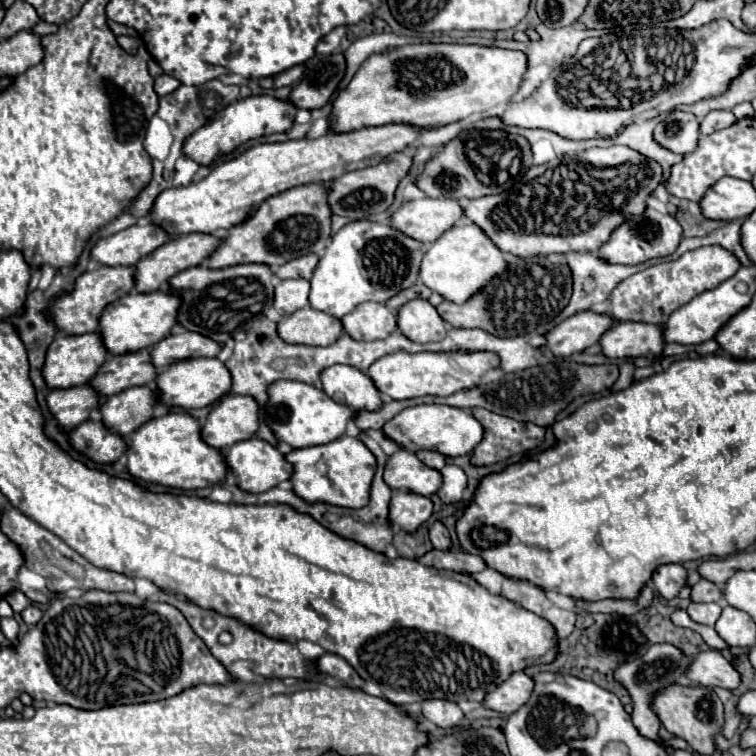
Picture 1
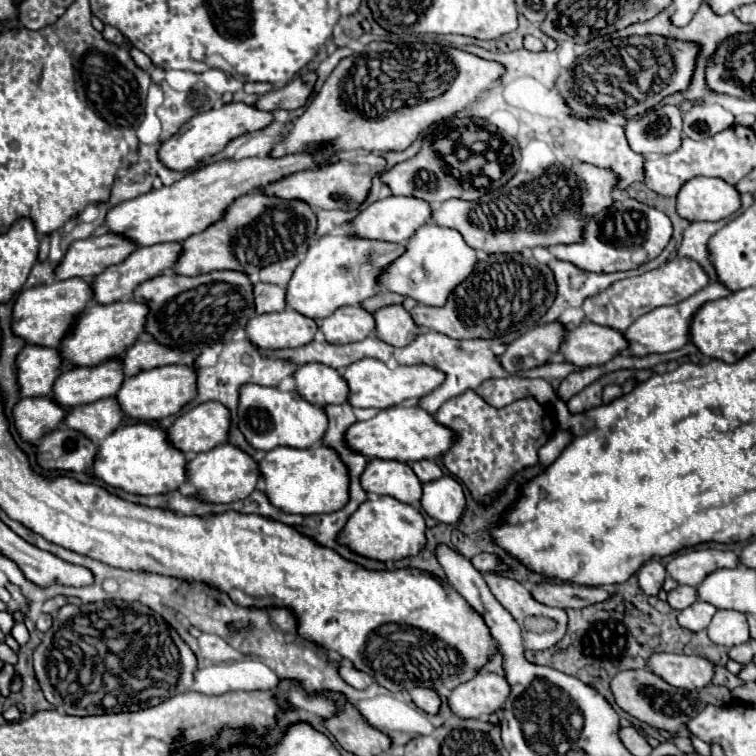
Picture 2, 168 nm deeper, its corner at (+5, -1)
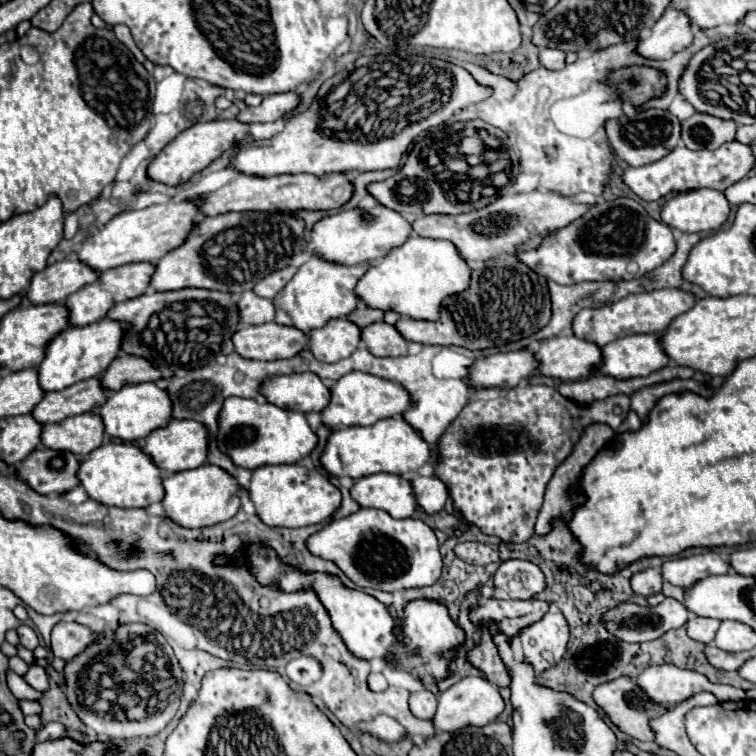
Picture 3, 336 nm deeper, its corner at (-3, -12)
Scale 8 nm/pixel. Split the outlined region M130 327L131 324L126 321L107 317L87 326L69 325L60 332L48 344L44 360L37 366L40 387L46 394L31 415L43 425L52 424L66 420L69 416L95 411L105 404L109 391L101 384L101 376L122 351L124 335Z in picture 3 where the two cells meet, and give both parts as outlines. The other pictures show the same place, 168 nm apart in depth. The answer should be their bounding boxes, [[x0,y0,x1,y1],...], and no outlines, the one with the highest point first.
[[37,318,131,392],[31,377,109,425]]

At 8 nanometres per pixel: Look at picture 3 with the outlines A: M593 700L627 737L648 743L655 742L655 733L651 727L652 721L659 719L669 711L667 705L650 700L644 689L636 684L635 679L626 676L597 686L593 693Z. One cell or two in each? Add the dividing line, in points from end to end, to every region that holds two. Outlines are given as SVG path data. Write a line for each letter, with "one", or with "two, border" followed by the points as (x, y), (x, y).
A: one

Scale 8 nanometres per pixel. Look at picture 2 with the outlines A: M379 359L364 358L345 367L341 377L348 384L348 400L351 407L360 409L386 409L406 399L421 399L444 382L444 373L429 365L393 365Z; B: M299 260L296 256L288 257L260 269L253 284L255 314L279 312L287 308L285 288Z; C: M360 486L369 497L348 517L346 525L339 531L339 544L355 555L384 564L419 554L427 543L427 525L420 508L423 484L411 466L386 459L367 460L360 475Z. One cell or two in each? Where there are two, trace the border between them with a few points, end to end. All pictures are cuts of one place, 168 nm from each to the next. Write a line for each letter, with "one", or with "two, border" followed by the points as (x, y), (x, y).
A: one
B: two, border (257, 280), (271, 283), (285, 287)
C: two, border (369, 496), (372, 494), (389, 495), (402, 502), (419, 505)

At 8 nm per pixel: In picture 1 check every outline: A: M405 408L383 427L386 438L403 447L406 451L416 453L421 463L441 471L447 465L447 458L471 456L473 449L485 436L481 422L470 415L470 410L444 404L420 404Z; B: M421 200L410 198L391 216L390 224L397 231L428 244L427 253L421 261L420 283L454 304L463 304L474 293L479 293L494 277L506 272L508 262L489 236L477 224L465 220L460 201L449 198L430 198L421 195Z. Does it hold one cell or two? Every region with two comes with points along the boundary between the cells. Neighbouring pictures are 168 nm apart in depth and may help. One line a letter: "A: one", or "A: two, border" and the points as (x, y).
A: two, border (416, 453), (421, 448), (426, 448), (439, 451), (446, 458)
B: two, border (464, 220), (459, 220), (428, 245)

